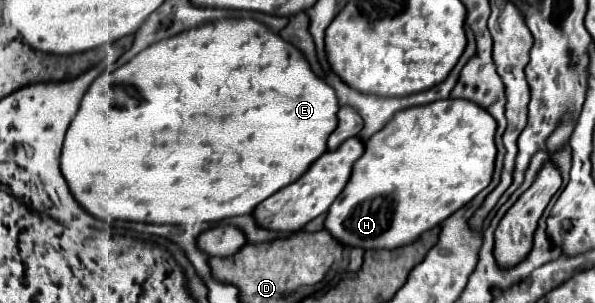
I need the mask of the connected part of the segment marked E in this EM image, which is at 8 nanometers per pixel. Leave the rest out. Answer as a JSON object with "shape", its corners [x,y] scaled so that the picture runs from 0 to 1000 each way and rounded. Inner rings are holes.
{"shape":[[[370,63],[316,96],[303,116],[245,155],[222,201],[182,241],[178,254],[182,261],[171,274],[165,254],[145,300],[134,360],[111,432],[101,525],[104,578],[108,591],[114,591],[114,617],[124,657],[151,710],[171,729],[205,723],[266,743],[309,743],[316,729],[370,729],[380,716],[420,710],[434,670],[440,670],[474,617],[494,604],[541,505],[548,505],[548,459],[568,413],[568,399],[561,399],[571,360],[565,300],[545,261],[528,248],[504,162],[497,162],[491,142],[481,142],[467,109],[457,109],[444,76],[434,76],[427,63]]]}

